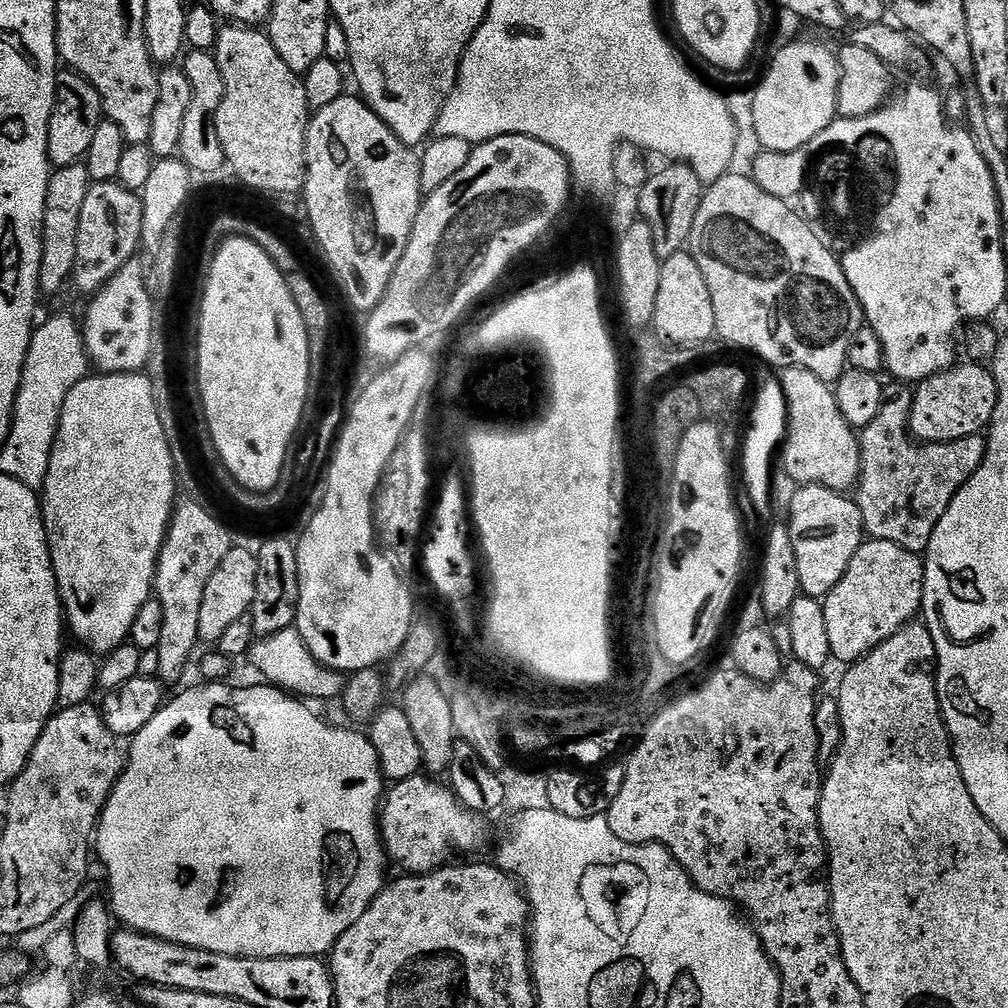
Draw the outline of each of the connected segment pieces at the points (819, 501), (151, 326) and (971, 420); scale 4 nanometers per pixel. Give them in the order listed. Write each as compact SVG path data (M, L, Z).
M806 484L795 489L788 504L788 533L794 541L794 558L798 558L798 578L803 595L823 598L842 582L850 558L858 554L866 539L862 510L851 495L835 492L826 486Z
M132 259L118 274L114 274L102 285L100 291L91 297L92 305L88 308L84 320L82 316L82 331L84 334L84 349L88 351L91 367L97 373L126 374L127 372L143 373L151 357L151 347L158 335L154 302L151 300L145 280L146 268L139 264L139 259Z
M960 362L947 368L944 372L919 381L915 385L910 406L910 418L908 419L908 431L921 444L945 444L967 436L978 436L991 425L995 409L996 383L991 371L980 362Z

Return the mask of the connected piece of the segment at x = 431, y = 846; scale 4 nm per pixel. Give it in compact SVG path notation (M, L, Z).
M420 773L408 779L393 783L385 793L378 814L381 843L387 857L392 859L409 875L424 875L443 867L446 858L456 849L460 852L472 852L478 849L488 836L487 820L481 813L470 811L457 798L456 793L447 785L440 785L433 777Z

